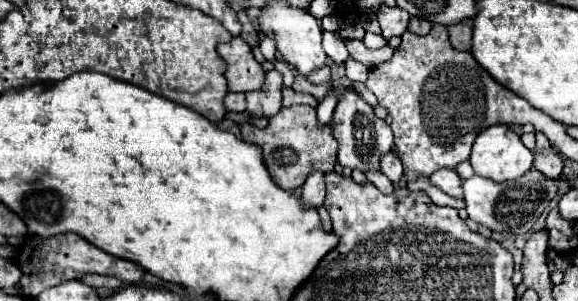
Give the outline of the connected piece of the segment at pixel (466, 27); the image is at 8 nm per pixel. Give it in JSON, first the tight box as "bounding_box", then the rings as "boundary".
{"bounding_box":[448,20,472,50],"boundary":[[[464,20],[460,24],[450,24],[448,28],[448,36],[450,36],[450,44],[456,50],[470,50],[470,40],[472,40],[472,20]]]}

